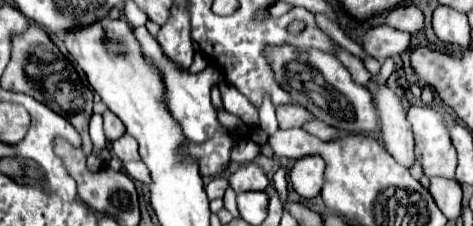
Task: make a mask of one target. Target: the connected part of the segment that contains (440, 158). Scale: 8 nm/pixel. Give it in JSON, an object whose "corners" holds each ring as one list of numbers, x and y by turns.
{"corners":[[409,107,407,121,415,135,415,155,427,177,445,177,455,181,457,153,449,143,447,121,433,107]]}

